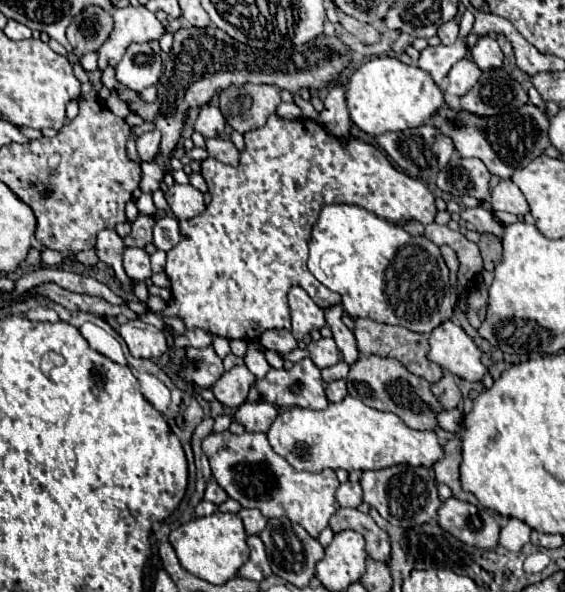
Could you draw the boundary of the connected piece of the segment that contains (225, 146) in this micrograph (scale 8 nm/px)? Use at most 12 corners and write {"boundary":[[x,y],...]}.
{"boundary":[[207,139],[207,153],[237,165],[239,151],[229,139]]}

